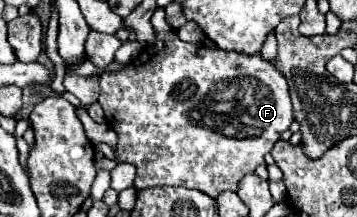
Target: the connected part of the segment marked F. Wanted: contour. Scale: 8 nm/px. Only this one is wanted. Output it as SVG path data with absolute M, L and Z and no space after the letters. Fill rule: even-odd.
M169 23L167 27L157 27L155 41L143 47L135 61L119 71L103 73L99 87L99 103L105 111L105 121L119 135L117 161L137 167L137 189L177 185L203 191L209 197L217 197L223 191L237 191L239 181L253 173L257 165L265 163L263 157L293 123L289 85L273 61L265 61L261 53L247 55L207 47L205 43L181 41ZM221 85L225 85L225 89L219 93L217 89Z

